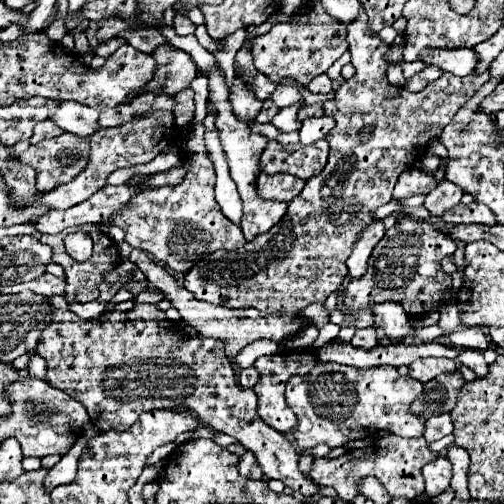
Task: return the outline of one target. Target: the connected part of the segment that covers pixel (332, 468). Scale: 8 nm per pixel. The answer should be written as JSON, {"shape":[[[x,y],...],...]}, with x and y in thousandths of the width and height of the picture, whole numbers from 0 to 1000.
{"shape":[[[772,861],[764,869],[752,869],[740,885],[732,885],[732,905],[708,901],[708,897],[688,897],[665,913],[657,909],[629,909],[617,929],[617,948],[633,964],[657,964],[669,972],[677,992],[696,996],[708,984],[708,960],[724,944],[748,944],[772,984],[800,984],[800,988],[827,988],[839,980],[843,960],[835,944],[835,929],[847,917],[859,917],[867,909],[863,897],[851,893],[851,881],[839,869],[792,869],[784,861]]]}

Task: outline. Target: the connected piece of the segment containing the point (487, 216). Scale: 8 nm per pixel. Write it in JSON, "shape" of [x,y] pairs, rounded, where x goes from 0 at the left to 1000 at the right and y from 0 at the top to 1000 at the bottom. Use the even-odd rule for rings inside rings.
{"shape":[[[935,401],[935,405],[907,405],[903,413],[887,417],[875,437],[883,444],[962,444],[962,448],[982,448],[986,433],[982,425],[974,425],[974,417],[966,417],[966,409],[958,409],[954,401]]]}

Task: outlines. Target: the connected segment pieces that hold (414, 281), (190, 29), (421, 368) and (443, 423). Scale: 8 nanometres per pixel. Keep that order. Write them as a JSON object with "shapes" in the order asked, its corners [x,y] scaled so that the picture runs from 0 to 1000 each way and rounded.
{"shapes":[[[[796,433],[784,448],[776,448],[764,460],[764,468],[740,492],[728,540],[716,552],[692,556],[685,563],[685,575],[681,575],[681,607],[685,607],[685,615],[688,619],[736,615],[736,603],[780,595],[780,599],[800,603],[812,631],[847,627],[851,619],[863,615],[863,603],[871,603],[879,595],[879,583],[891,579],[891,571],[895,571],[895,544],[879,540],[875,516],[883,508],[895,508],[903,496],[907,496],[907,480],[899,472],[891,472],[887,464],[879,464],[871,452],[863,452],[855,440],[839,440],[839,437],[823,437],[823,433]]],[[[347,28],[343,52],[347,52],[347,63],[355,71],[371,71],[371,67],[383,67],[387,63],[387,48],[371,32],[359,32],[359,28]]],[[[831,710],[812,726],[812,746],[831,754],[835,762],[867,750],[871,742],[895,742],[907,726],[891,710]]],[[[871,821],[871,825],[855,825],[847,837],[843,837],[843,857],[839,857],[839,869],[847,877],[863,877],[863,873],[875,873],[879,865],[895,861],[899,857],[899,837],[895,837],[895,825],[891,821]]]]}

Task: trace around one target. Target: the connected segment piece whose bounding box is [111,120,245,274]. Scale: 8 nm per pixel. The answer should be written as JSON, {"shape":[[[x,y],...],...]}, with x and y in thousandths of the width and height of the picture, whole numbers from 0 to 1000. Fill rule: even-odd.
{"shape":[[[379,238],[367,254],[347,250],[347,286],[355,290],[359,321],[375,329],[367,353],[347,369],[284,373],[260,401],[220,429],[220,444],[248,460],[248,480],[260,492],[296,500],[312,520],[331,524],[339,536],[367,544],[403,508],[423,504],[435,492],[470,496],[486,484],[482,460],[470,444],[450,437],[427,397],[427,333],[407,294],[407,250],[403,242]]]}

